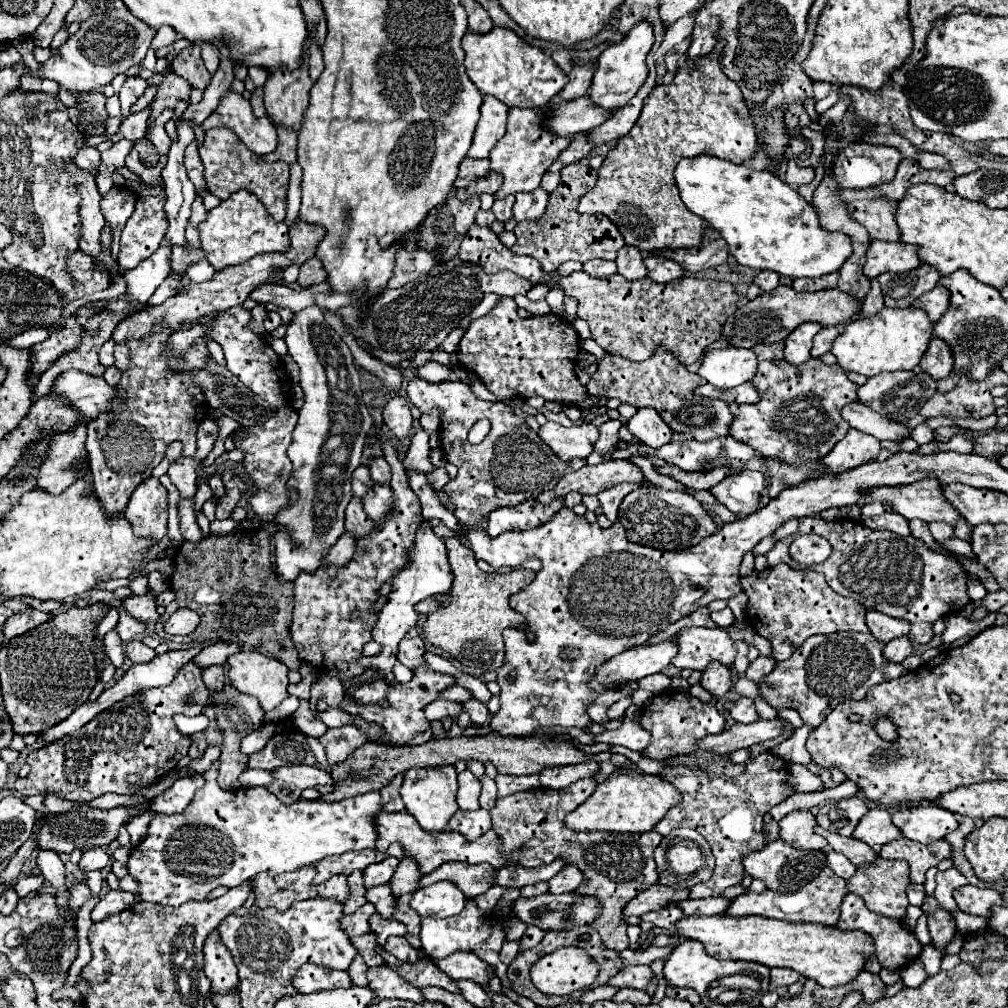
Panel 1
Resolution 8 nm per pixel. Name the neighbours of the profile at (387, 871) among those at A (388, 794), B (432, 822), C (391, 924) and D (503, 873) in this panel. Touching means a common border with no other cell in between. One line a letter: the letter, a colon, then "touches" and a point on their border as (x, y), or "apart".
A: apart
B: apart
C: apart
D: apart

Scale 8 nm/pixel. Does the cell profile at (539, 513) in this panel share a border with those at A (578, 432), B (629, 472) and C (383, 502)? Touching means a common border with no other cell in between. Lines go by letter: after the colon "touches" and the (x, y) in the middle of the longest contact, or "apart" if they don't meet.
A: apart
B: touches (548, 503)
C: apart

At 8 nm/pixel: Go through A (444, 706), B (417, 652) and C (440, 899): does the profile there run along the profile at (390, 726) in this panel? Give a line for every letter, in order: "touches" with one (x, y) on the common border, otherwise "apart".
A: touches (424, 711)
B: touches (418, 665)
C: apart

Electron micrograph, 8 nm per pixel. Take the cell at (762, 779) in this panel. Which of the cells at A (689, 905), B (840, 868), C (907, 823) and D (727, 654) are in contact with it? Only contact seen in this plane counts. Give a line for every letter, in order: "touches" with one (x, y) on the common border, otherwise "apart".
A: touches (705, 897)
B: apart
C: apart
D: apart

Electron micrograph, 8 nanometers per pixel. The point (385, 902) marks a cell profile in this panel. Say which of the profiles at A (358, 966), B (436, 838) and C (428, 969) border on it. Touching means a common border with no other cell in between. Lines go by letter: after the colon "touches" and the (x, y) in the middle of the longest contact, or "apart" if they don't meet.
A: apart
B: apart
C: apart

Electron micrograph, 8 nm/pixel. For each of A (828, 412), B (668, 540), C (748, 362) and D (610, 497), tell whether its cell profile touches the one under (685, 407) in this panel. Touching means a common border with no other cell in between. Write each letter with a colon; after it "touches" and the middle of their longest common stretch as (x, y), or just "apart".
A: touches (730, 425)
B: apart
C: touches (702, 377)
D: apart

